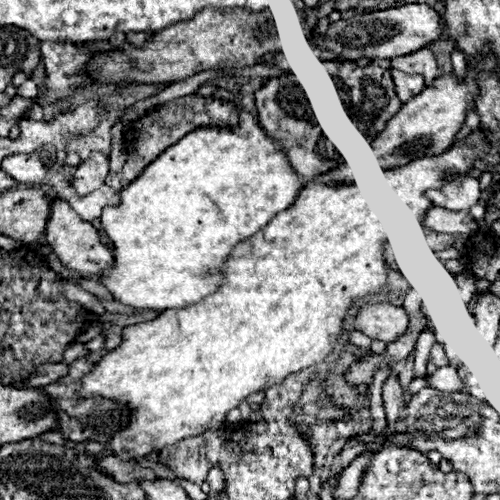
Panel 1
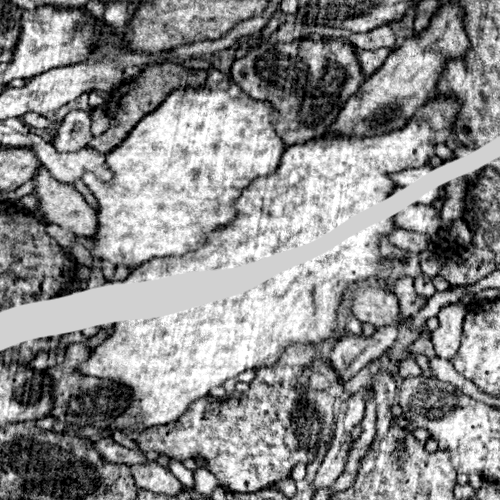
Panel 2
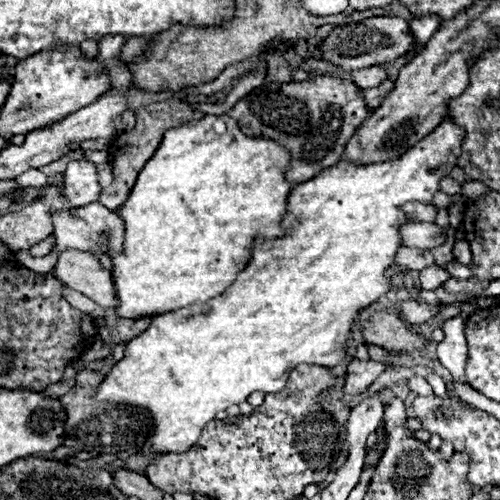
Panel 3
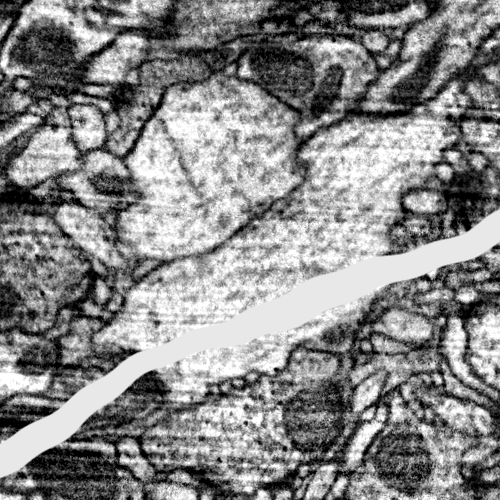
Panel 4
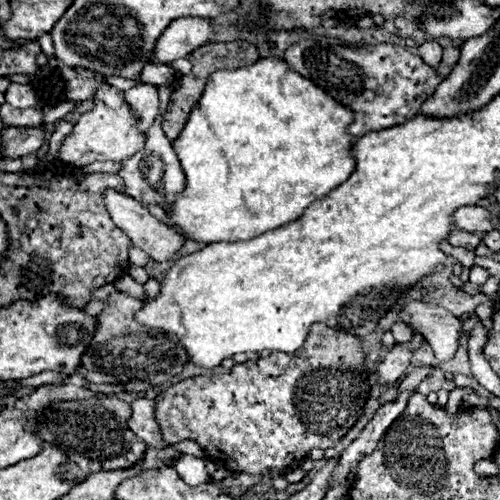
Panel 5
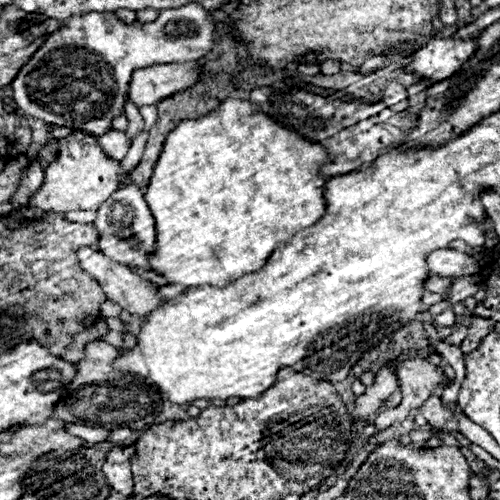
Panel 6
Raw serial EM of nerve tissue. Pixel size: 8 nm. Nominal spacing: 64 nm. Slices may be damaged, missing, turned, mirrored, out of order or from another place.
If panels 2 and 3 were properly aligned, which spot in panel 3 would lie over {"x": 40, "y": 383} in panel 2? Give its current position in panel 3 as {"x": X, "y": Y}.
{"x": 45, "y": 414}

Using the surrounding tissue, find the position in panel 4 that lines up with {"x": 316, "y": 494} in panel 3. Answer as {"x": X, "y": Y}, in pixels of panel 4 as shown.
{"x": 305, "y": 471}

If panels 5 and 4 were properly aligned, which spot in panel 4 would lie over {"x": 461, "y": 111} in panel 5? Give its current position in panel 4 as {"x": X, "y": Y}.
{"x": 413, "y": 98}

